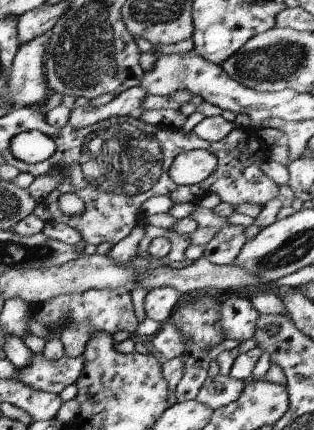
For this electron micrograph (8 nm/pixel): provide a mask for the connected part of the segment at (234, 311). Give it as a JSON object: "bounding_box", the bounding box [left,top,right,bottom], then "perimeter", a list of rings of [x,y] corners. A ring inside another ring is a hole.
{"bounding_box":[219,294,259,342],"perimeter":[[[229,294],[229,298],[221,302],[219,312],[225,339],[242,342],[253,337],[259,313],[252,307],[248,296]]]}

